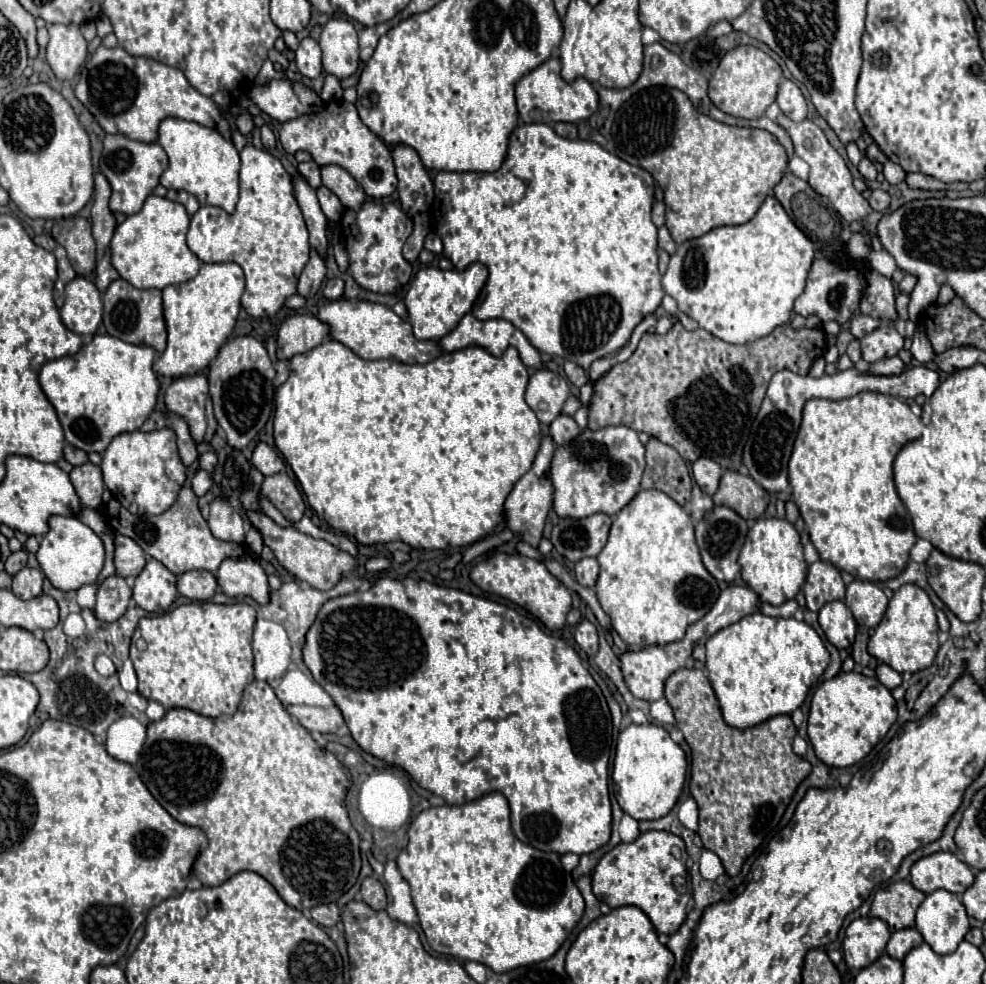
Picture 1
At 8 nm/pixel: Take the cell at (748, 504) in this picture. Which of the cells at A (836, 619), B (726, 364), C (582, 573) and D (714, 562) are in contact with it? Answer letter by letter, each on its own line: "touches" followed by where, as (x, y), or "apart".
A: apart
B: touches (732, 469)
C: apart
D: touches (734, 511)

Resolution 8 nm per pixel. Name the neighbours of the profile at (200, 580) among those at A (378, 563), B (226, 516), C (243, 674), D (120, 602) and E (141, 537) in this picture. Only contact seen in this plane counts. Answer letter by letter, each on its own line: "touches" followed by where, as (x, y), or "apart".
A: apart
B: apart
C: touches (201, 601)
D: apart
E: touches (196, 569)

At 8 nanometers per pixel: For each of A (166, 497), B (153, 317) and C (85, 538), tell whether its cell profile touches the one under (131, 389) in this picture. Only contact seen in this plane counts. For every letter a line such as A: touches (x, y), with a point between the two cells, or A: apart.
A: touches (116, 436)
B: touches (133, 344)
C: apart

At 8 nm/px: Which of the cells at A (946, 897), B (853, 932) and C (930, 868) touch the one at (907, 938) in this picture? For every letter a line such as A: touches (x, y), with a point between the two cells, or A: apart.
A: touches (920, 933)
B: touches (887, 941)
C: apart

